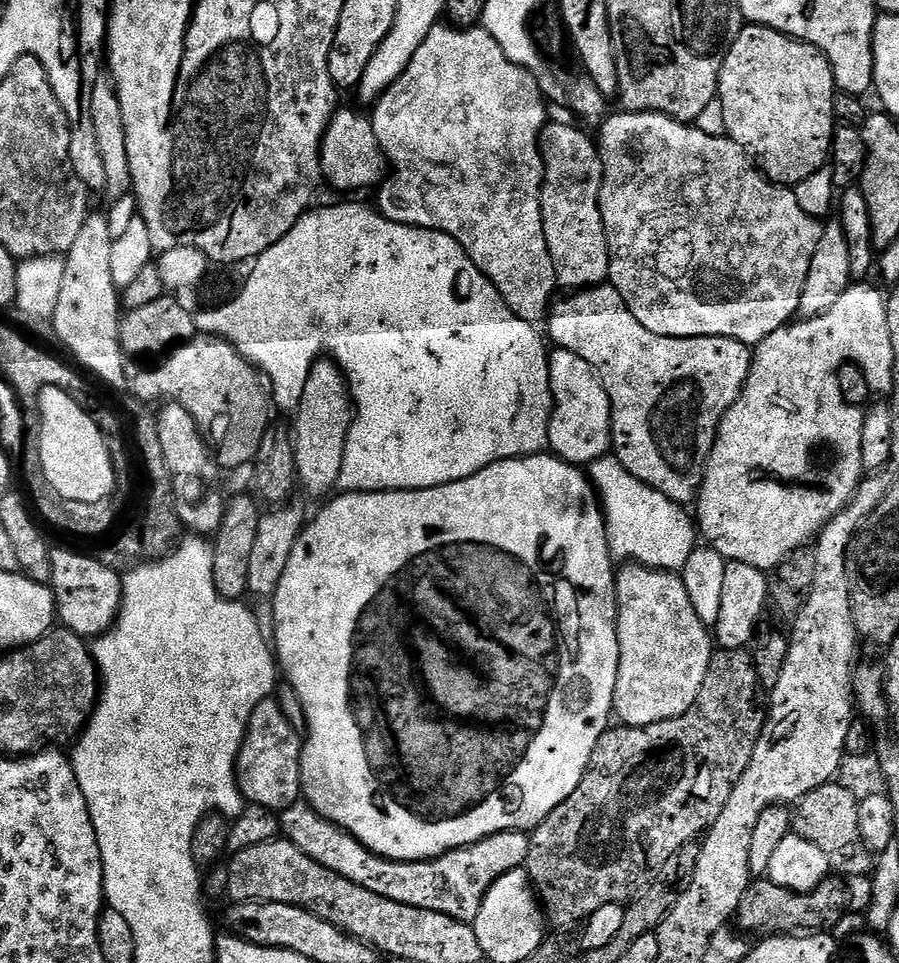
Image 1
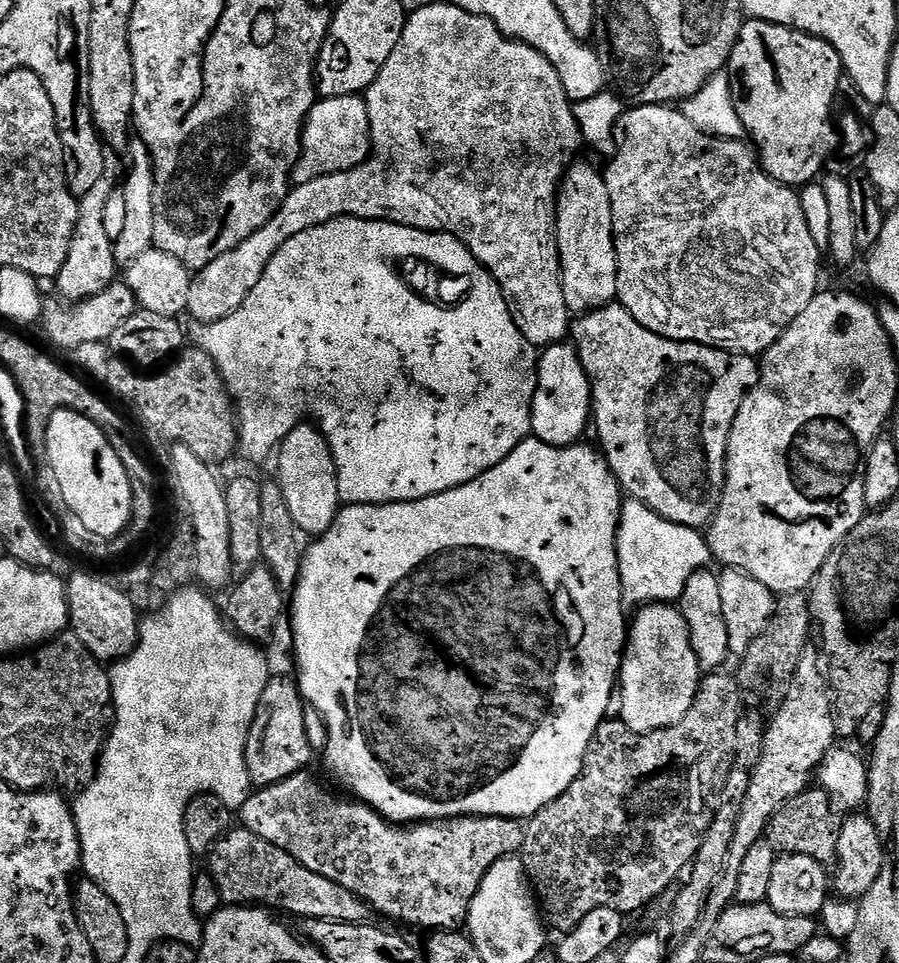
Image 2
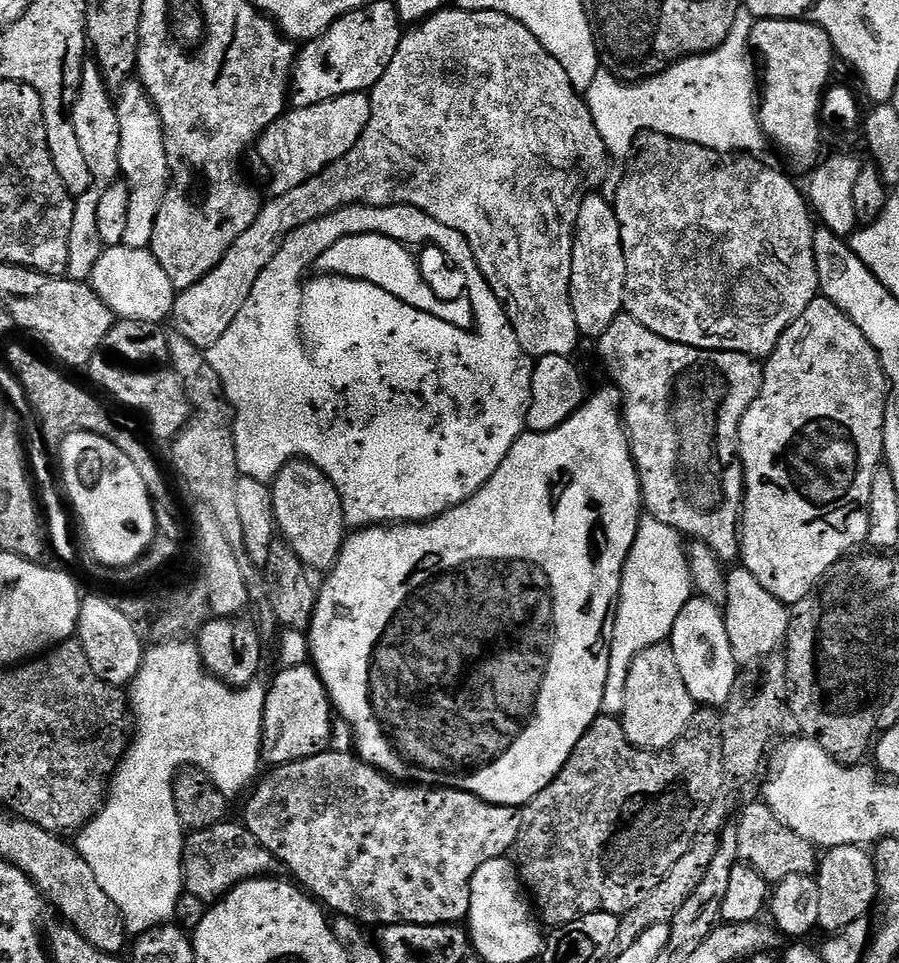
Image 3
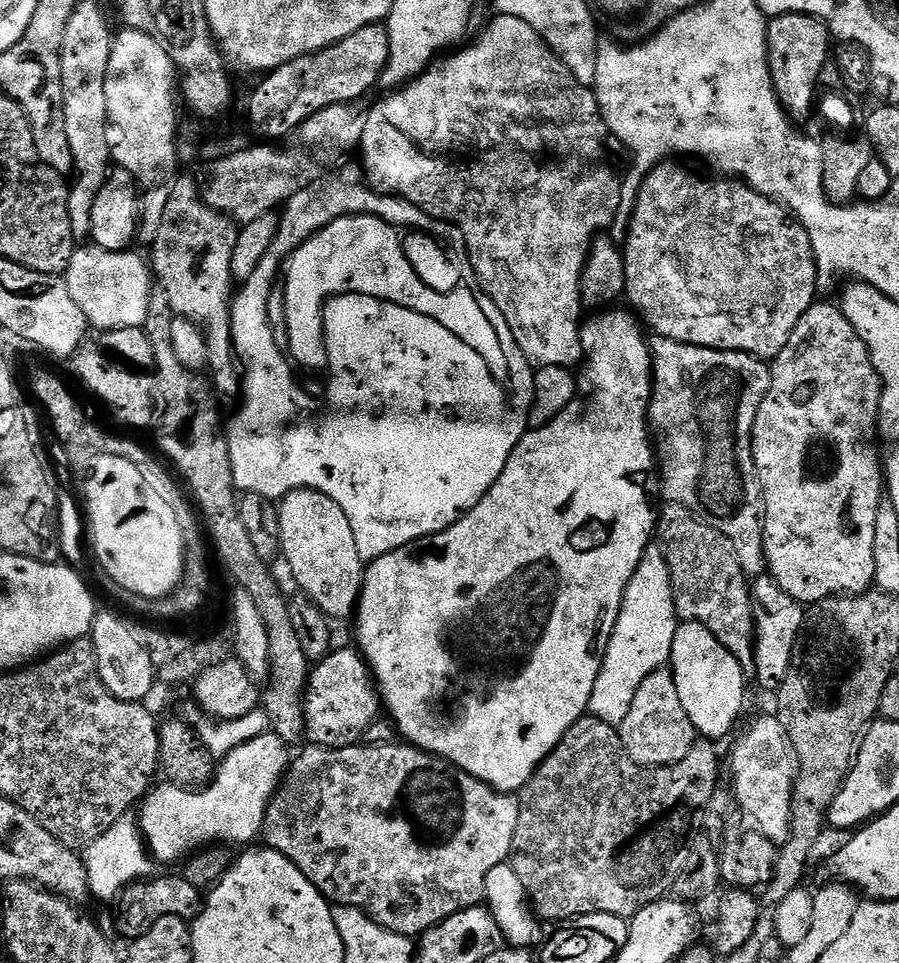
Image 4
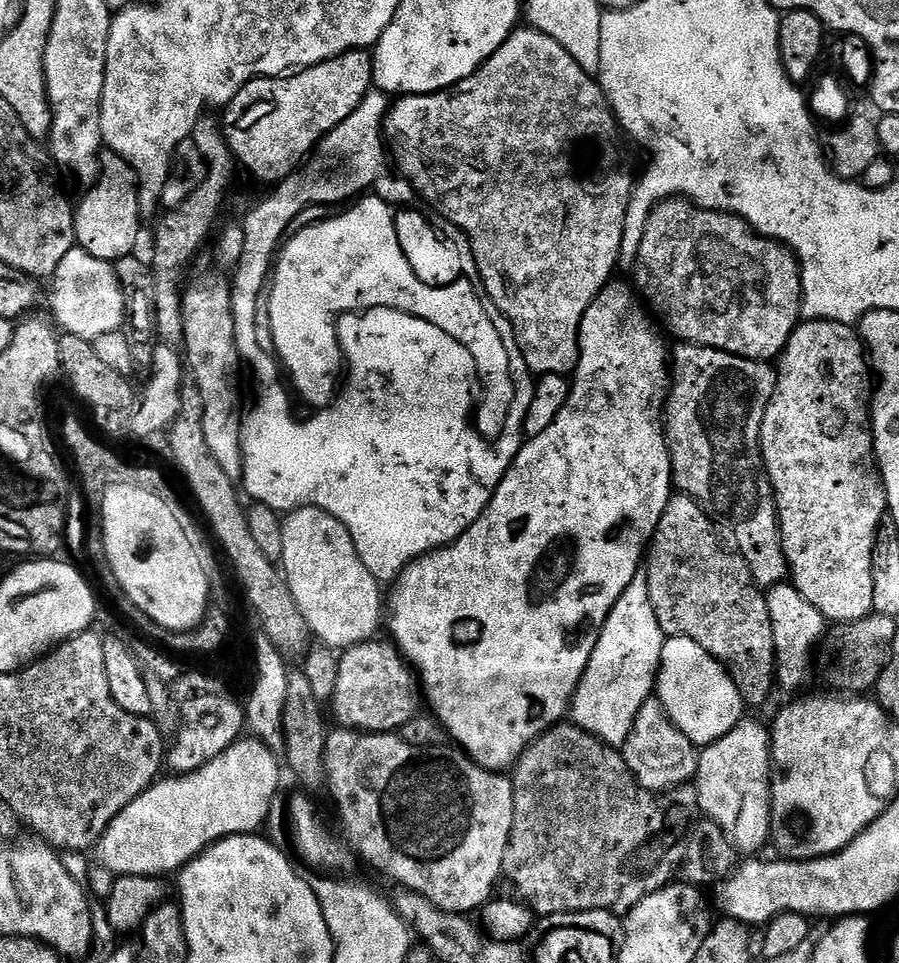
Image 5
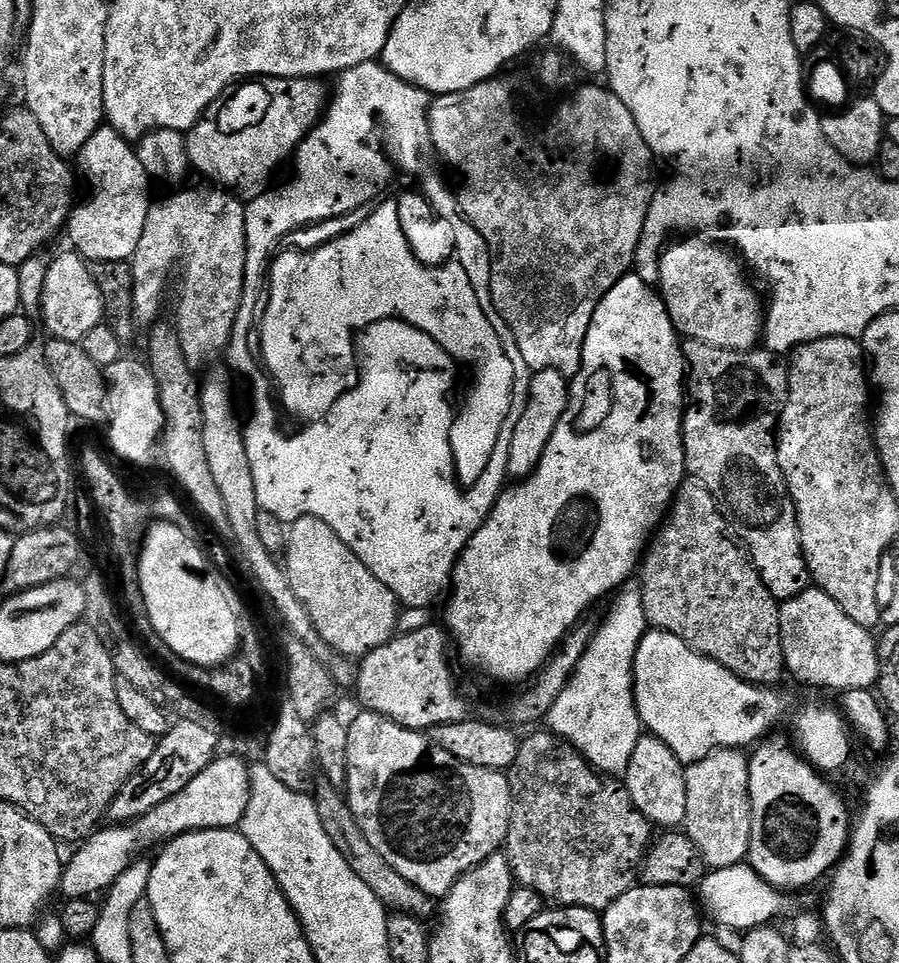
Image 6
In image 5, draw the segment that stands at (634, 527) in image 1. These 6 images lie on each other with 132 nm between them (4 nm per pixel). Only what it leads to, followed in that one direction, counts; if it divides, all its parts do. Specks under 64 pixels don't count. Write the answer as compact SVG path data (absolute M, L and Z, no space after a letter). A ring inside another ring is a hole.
M641 570L632 579L630 586L622 590L622 598L614 602L614 610L610 610L606 618L606 626L602 626L598 646L594 646L594 654L590 654L590 662L586 662L586 670L578 682L578 690L572 699L571 723L594 734L607 744L624 745L634 726L634 718L638 718L638 710L642 710L644 703L653 695L656 675L660 672L665 639L662 626L658 626L658 614L654 614L654 606L650 602L647 571Z

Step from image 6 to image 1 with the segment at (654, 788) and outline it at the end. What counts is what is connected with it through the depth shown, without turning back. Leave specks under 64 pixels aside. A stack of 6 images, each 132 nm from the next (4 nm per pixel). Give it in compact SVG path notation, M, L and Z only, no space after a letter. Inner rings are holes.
M635 562L625 563L621 568L624 569L616 572L616 629L620 661L612 706L618 720L620 716L621 725L645 728L654 722L678 718L694 706L712 661L714 636L709 625L698 618L698 610L694 610L694 602L690 602L690 594L686 594L683 575Z

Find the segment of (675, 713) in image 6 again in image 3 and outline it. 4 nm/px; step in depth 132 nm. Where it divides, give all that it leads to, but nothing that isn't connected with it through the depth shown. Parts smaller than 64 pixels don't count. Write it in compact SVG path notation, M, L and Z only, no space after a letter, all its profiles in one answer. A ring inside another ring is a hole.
M696 594L682 606L678 622L670 637L674 658L678 658L678 670L682 670L682 682L690 690L692 699L700 706L722 706L734 690L738 665L734 650L730 650L730 634L726 634L726 622L721 605L715 600Z

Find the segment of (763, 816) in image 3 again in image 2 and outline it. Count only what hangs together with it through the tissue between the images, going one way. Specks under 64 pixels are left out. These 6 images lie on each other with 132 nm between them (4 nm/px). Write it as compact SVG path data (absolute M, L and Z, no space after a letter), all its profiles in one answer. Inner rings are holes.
M819 786L809 787L776 811L776 817L768 824L766 839L777 853L786 856L809 856L818 863L828 866L835 861L838 850L838 834L841 821L836 820L832 809L833 797Z

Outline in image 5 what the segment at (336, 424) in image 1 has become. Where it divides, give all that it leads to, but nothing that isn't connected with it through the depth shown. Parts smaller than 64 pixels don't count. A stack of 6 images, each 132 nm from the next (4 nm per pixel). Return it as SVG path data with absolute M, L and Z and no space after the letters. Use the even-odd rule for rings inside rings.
M314 507L289 512L283 521L282 571L290 586L290 594L294 594L294 602L298 602L298 610L302 610L302 618L306 618L309 633L315 639L317 636L321 645L333 650L352 648L364 640L373 639L379 633L376 631L382 628L382 584L374 578L374 574L370 574L370 570L366 570L366 566L362 566L362 558L358 558L350 530L346 530L338 518L326 514L326 510Z

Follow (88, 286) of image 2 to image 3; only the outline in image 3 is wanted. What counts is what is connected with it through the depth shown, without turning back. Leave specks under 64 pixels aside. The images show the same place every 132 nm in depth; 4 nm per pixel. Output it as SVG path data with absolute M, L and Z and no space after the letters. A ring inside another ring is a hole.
M94 62L84 65L82 82L78 90L78 98L72 107L74 134L78 134L78 143L82 146L82 154L86 154L86 162L94 169L95 190L86 193L76 200L74 222L70 226L70 246L68 247L69 280L91 281L92 271L102 258L105 244L98 234L98 214L96 207L100 201L100 193L104 192L117 179L120 172L120 127L116 113L116 100L106 86L100 68Z

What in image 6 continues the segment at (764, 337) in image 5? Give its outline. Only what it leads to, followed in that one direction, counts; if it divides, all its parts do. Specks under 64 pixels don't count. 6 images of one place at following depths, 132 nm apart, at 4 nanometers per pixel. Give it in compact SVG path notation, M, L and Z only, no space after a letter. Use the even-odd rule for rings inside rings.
M680 238L669 243L660 255L658 291L681 337L706 342L710 346L718 346L722 350L753 351L761 343L764 335L766 304L762 296L760 300L755 286L748 281L747 275L749 276L749 273L742 263L741 257L725 245L703 238Z

